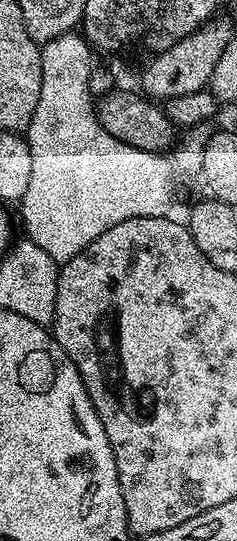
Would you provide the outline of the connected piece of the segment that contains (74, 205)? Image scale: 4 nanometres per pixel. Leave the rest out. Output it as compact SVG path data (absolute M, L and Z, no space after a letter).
M77 32L55 36L55 40L41 46L43 88L39 88L39 104L35 104L35 116L31 116L27 131L31 148L31 181L27 183L27 192L23 192L19 203L21 218L25 221L24 233L58 264L72 260L87 248L87 244L99 240L107 228L115 228L115 224L123 224L123 220L166 217L172 211L169 209L173 206L173 197L185 169L192 162L194 165L195 156L200 155L211 133L205 124L192 127L190 134L193 135L186 140L185 150L175 156L171 152L143 152L143 148L131 148L131 144L115 140L115 136L99 124L95 98L87 88L87 80L95 65L92 56L89 43Z

